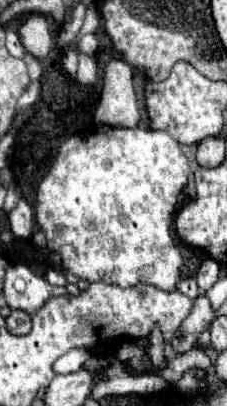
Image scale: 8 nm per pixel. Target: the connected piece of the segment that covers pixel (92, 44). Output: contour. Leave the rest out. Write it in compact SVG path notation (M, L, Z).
M83 35L79 41L77 41L77 51L79 53L89 53L93 55L97 51L97 39L95 35Z

